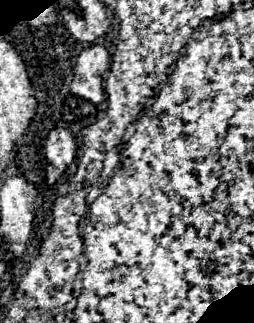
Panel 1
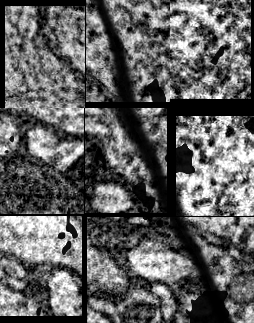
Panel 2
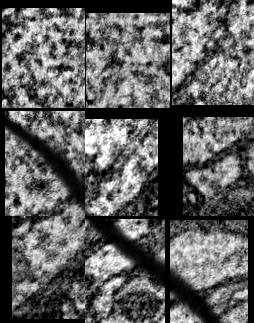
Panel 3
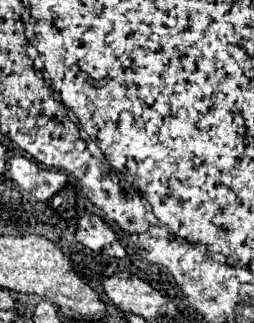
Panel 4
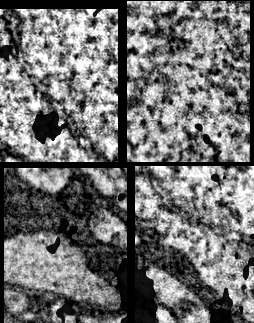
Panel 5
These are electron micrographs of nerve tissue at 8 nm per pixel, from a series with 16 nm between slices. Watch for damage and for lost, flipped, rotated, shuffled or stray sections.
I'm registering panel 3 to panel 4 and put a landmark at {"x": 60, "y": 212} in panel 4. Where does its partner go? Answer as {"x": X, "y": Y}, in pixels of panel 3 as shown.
{"x": 187, "y": 208}

